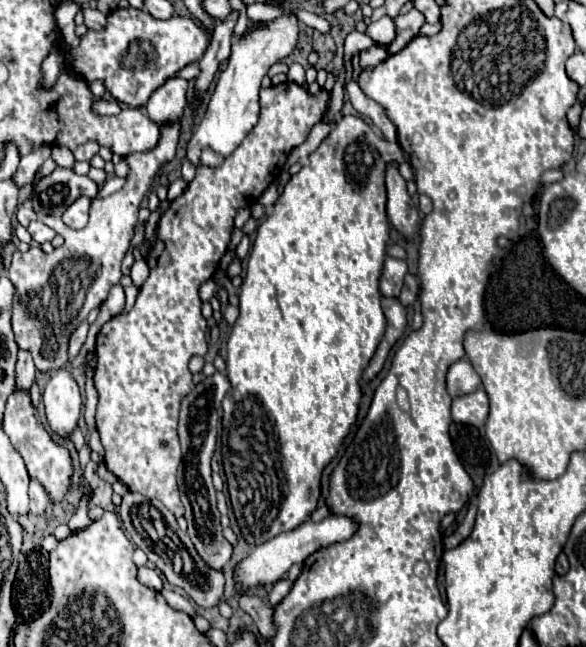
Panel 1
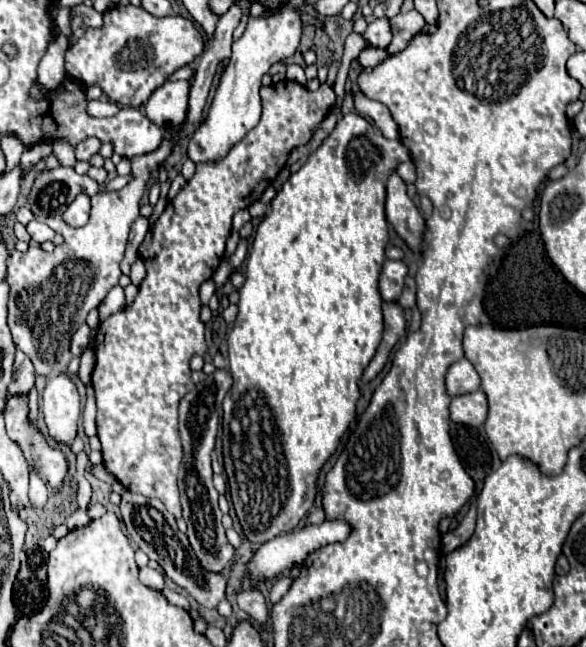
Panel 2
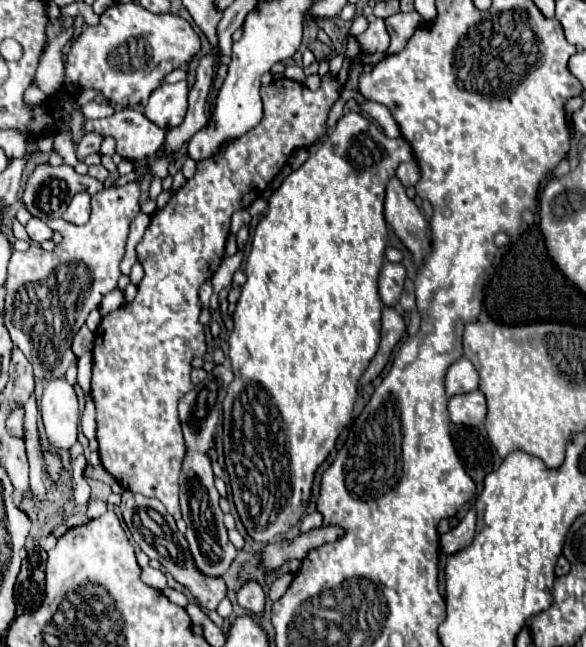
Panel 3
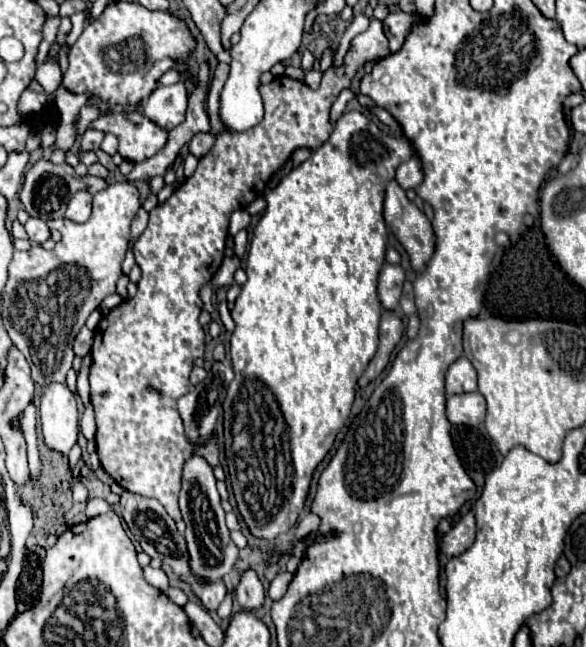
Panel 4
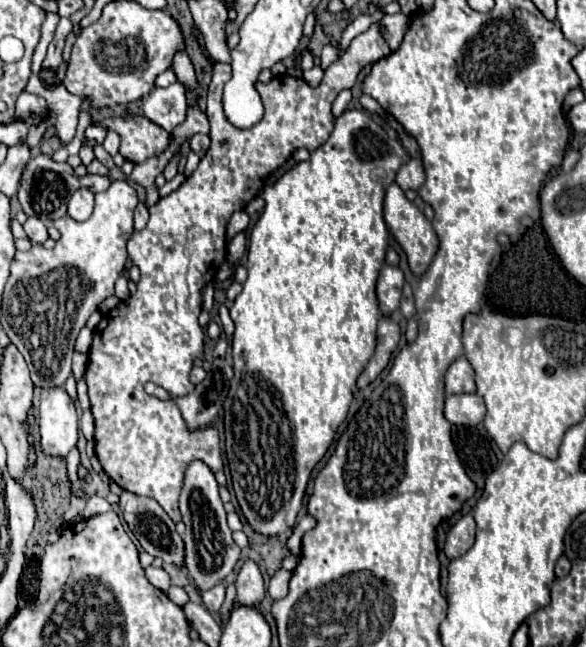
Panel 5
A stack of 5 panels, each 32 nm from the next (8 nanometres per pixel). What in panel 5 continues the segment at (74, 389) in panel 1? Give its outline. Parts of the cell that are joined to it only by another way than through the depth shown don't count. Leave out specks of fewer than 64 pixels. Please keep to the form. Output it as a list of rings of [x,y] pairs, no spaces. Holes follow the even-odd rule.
[[[52,388],[42,396],[38,410],[40,410],[40,448],[42,452],[46,456],[64,460],[78,442],[78,414],[74,408],[74,402],[70,400],[64,388]]]

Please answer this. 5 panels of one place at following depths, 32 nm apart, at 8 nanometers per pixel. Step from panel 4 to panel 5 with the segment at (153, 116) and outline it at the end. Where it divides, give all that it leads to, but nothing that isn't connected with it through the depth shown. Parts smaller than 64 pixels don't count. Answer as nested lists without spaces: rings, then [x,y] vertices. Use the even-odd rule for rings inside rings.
[[[174,82],[168,88],[154,88],[144,98],[144,116],[168,132],[184,122],[186,110],[186,88],[180,82]]]

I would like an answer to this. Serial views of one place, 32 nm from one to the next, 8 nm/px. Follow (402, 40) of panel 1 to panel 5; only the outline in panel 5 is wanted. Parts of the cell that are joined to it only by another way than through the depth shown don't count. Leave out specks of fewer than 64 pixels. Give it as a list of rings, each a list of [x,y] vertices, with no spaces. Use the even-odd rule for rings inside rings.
[[[402,12],[400,14],[392,14],[392,16],[384,16],[378,22],[378,26],[382,28],[382,36],[388,42],[390,50],[396,50],[400,46],[402,36],[404,36],[404,32],[408,28],[408,22],[410,22],[410,18],[406,14],[402,14]]]

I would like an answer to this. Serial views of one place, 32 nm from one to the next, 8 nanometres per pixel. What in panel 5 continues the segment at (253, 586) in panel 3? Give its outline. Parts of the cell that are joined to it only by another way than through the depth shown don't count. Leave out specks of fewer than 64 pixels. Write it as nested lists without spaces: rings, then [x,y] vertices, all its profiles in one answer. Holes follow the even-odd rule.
[[[246,558],[238,578],[236,578],[236,590],[238,590],[238,602],[246,606],[258,606],[266,594],[264,580],[260,574],[260,568],[254,560]]]

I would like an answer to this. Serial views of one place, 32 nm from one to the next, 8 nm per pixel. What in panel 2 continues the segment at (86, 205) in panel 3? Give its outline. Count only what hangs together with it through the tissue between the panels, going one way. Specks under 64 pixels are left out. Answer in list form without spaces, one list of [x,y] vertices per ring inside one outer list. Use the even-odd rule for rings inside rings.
[[[78,194],[64,212],[64,222],[70,226],[84,226],[88,222],[88,214],[90,214],[90,196]]]

